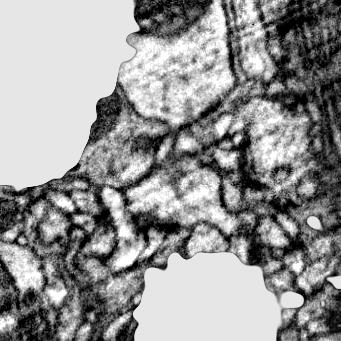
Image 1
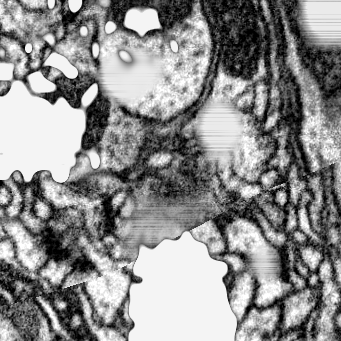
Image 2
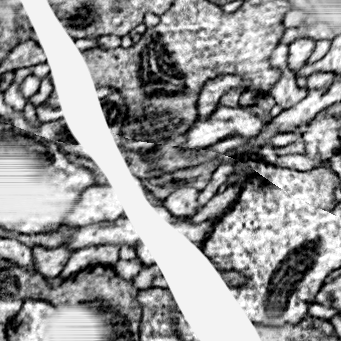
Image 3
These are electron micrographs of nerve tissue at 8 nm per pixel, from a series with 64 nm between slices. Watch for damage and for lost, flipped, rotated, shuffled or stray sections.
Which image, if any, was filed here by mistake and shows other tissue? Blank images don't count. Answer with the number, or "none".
3

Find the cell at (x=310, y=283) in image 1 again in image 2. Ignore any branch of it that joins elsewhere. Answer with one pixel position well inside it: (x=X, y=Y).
(x=296, y=307)

